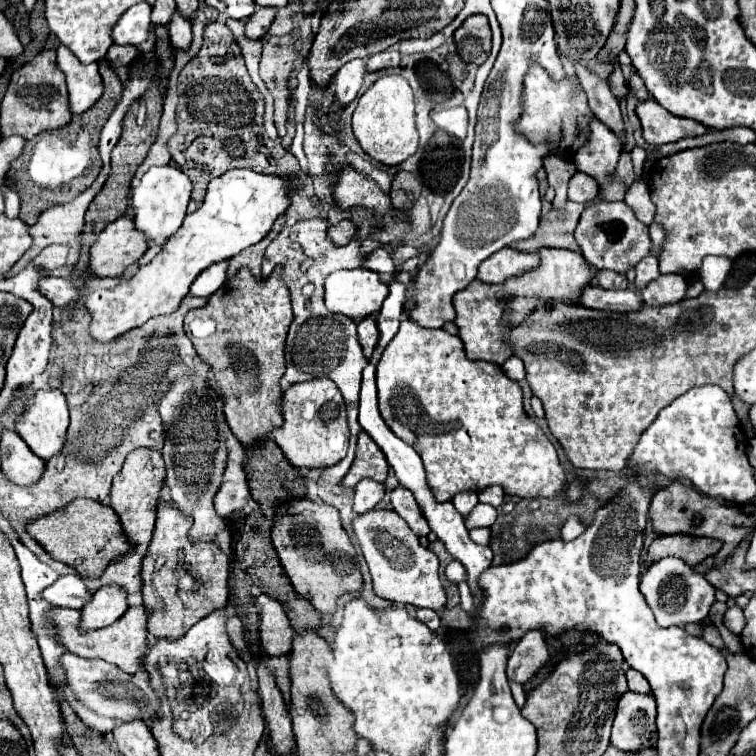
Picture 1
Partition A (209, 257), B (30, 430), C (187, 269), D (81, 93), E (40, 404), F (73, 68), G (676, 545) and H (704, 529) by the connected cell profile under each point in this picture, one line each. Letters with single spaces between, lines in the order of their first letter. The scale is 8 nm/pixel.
A C
B E
D F
G
H

